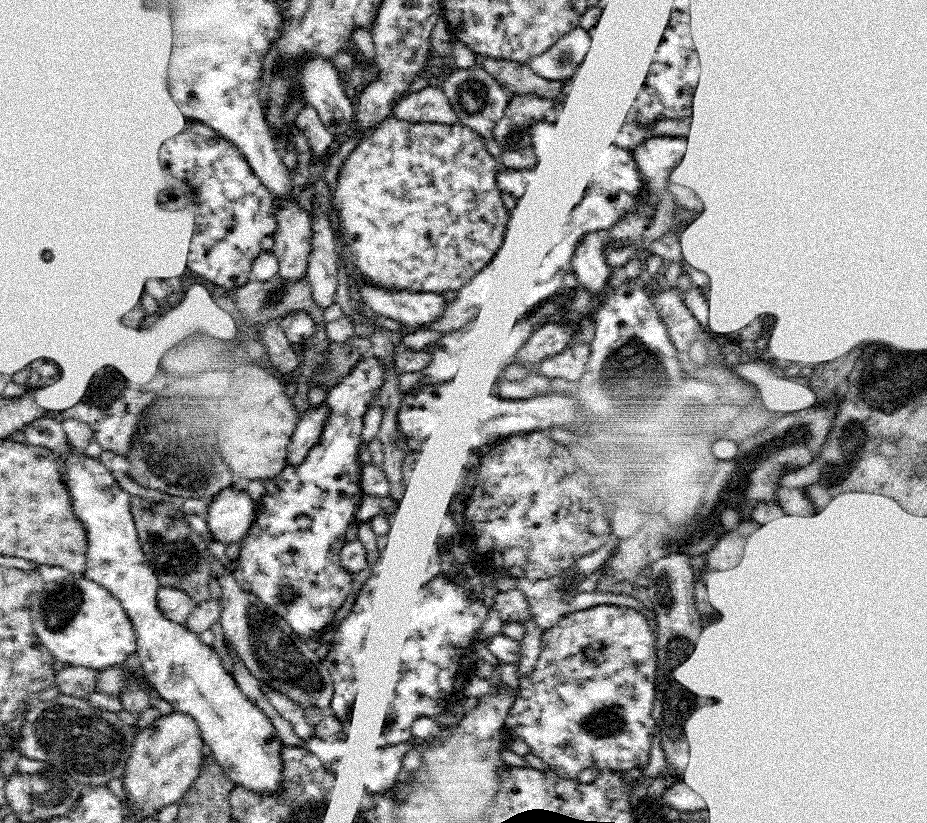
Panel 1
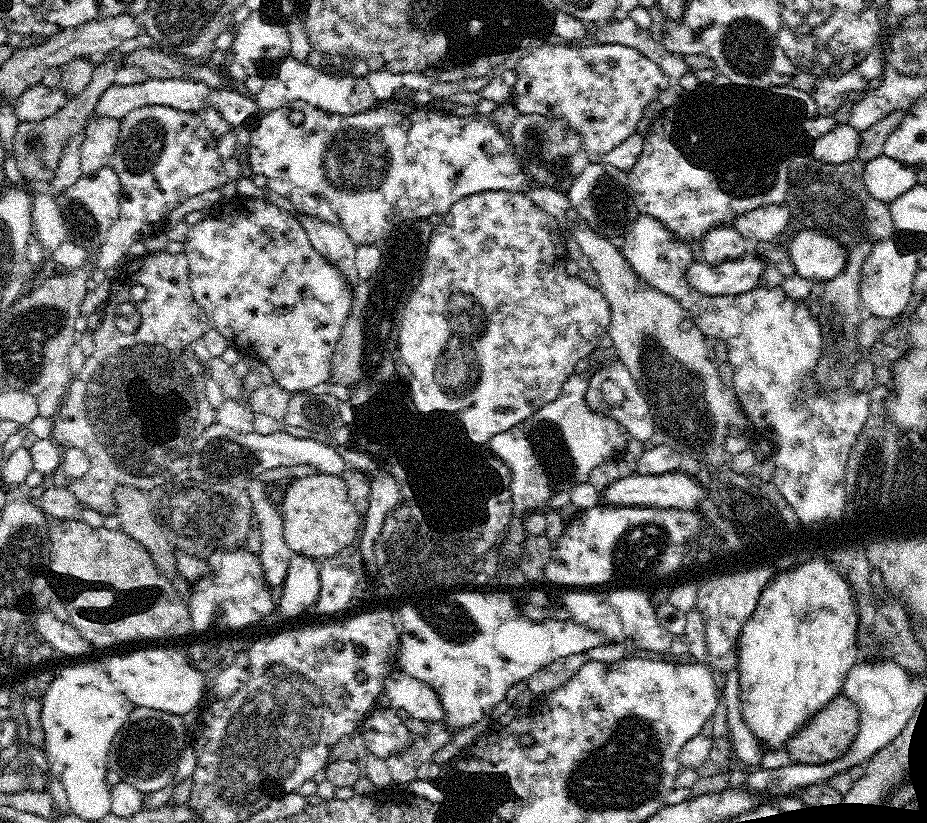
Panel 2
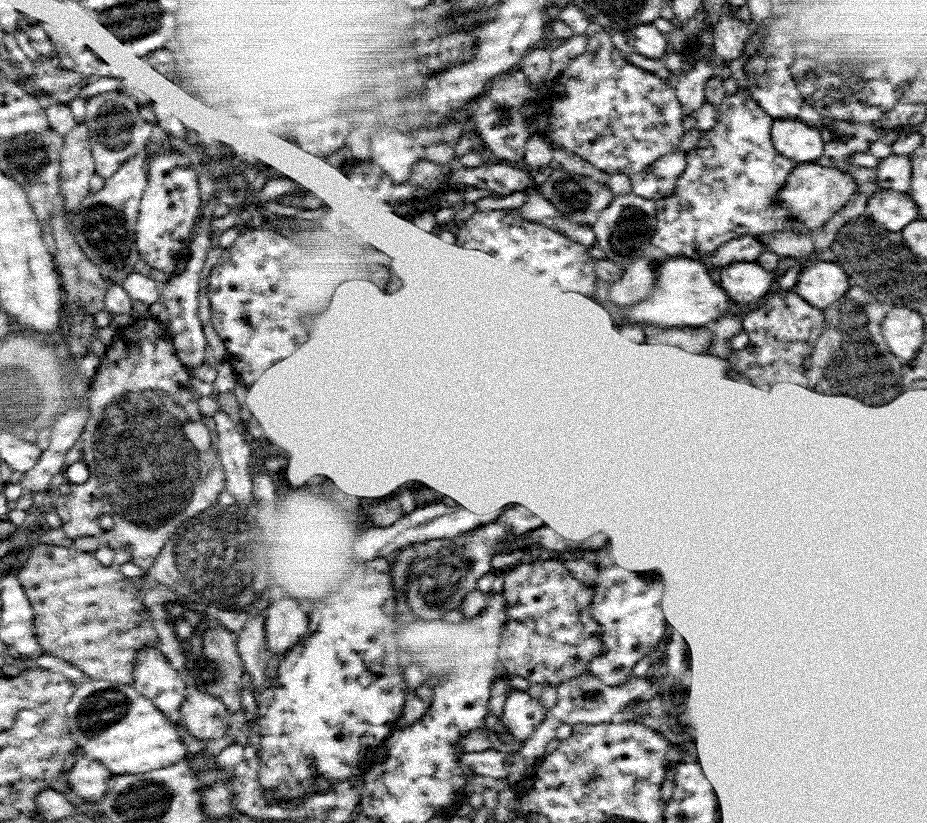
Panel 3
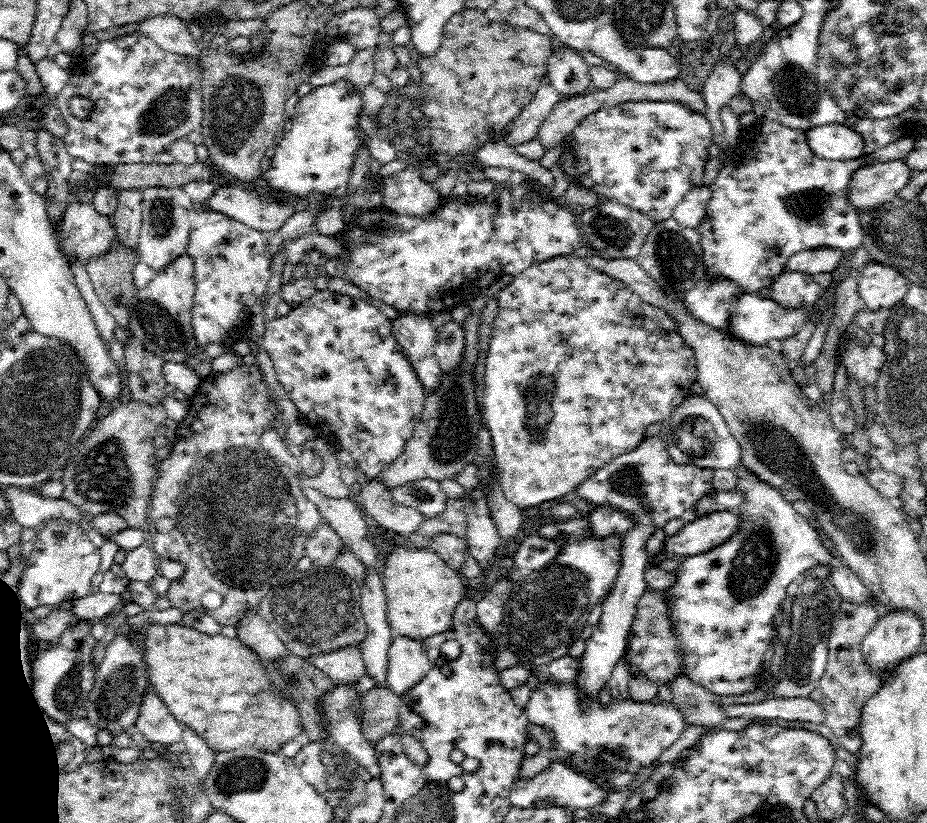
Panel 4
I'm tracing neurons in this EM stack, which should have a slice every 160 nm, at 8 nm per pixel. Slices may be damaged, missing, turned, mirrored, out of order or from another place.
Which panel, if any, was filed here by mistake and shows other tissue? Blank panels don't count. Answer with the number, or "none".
none

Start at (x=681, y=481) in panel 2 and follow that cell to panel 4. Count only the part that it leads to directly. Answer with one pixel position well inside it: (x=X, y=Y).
(x=702, y=536)

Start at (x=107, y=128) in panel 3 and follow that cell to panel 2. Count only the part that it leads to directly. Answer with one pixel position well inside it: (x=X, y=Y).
(x=103, y=133)

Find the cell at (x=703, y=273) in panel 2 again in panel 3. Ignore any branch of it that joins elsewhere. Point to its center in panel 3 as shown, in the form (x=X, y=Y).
(x=684, y=294)

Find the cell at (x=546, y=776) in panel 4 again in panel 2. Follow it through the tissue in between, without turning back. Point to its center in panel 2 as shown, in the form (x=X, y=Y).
(x=419, y=699)

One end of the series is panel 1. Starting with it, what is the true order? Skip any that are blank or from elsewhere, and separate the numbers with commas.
1, 3, 4, 2

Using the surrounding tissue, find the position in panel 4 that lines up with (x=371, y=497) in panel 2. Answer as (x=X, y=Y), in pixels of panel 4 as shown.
(x=474, y=571)

